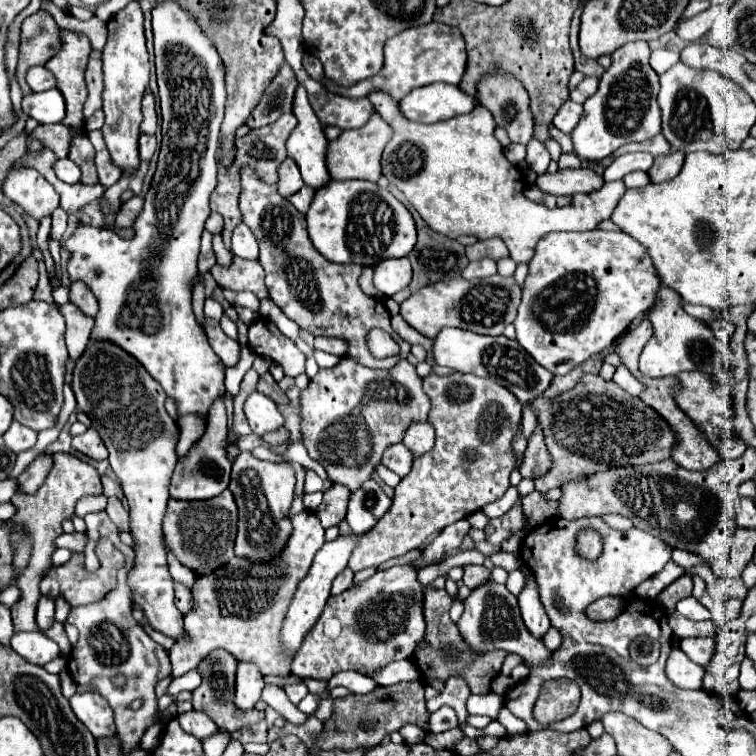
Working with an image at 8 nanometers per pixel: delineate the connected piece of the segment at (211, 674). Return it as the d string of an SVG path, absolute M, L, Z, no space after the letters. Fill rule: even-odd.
M216 649L212 651L206 659L200 661L200 671L204 675L202 679L202 685L198 689L192 691L192 705L196 711L202 711L206 713L218 727L226 729L228 733L240 729L240 727L246 727L246 725L254 725L262 719L260 711L256 709L250 709L250 711L240 711L234 707L232 703L232 697L234 697L234 673L236 673L236 665L238 661L224 649Z

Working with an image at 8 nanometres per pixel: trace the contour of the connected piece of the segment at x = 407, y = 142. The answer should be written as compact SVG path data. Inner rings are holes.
M382 91L370 93L368 99L372 101L374 109L394 129L394 135L382 153L382 175L388 177L388 181L392 181L406 195L406 199L420 213L420 217L426 221L426 225L430 229L434 229L436 233L442 233L450 239L456 239L460 235L476 235L478 239L502 237L510 251L510 257L516 263L528 263L534 255L536 243L544 235L548 235L552 231L596 229L598 223L612 217L612 211L618 207L620 199L626 193L626 185L622 181L612 181L612 183L604 183L604 187L598 191L576 195L576 203L572 203L568 207L548 209L548 207L532 203L524 197L524 193L522 193L524 191L524 175L520 173L518 167L508 163L508 159L504 157L502 145L494 137L496 121L492 117L492 113L488 113L486 107L476 105L466 115L424 125L424 123L414 123L414 121L404 119L398 111L398 103Z

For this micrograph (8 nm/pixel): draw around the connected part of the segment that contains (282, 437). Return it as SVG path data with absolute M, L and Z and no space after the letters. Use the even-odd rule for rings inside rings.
M280 427L280 429L264 435L262 439L264 439L268 445L280 445L280 443L286 443L286 441L288 441L288 431L286 431L284 427Z

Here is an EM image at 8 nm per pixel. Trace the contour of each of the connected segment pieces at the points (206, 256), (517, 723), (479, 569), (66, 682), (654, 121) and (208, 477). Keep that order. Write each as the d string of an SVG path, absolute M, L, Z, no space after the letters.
M204 231L202 233L202 247L200 247L200 257L198 257L198 271L210 271L210 267L216 263L214 251L212 251L212 233Z
M506 707L500 709L500 717L498 717L498 721L506 727L508 735L522 735L522 733L528 733L526 723L524 723L522 719L516 719Z
M464 565L462 569L464 569L462 581L468 589L474 589L490 579L490 569L486 569L484 565Z
M66 669L60 671L60 677L62 677L62 693L70 699L72 695L76 695L76 683L74 683L74 679L70 677L70 673Z
M648 41L626 43L610 57L612 65L604 71L598 91L584 101L582 119L572 131L574 153L584 161L600 161L626 143L644 141L660 133L660 109L656 103L658 75L648 63Z
M224 397L218 399L210 413L208 413L208 429L200 443L190 449L188 457L176 465L172 481L170 481L170 497L176 500L196 501L206 500L220 495L230 483L230 461L226 459L228 449L228 427L226 427L226 409L224 409Z

